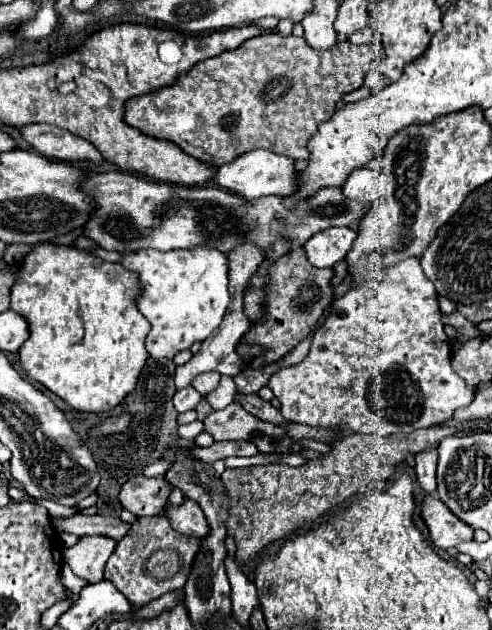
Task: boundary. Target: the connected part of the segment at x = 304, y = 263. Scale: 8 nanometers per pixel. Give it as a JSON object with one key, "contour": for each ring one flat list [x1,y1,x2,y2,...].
{"contour":[[297,248,291,254,283,256,271,266,271,288,267,288,267,316,261,324,253,326,241,340,251,344,261,344,267,348,263,358,267,362,279,360,283,354,293,350,317,324,325,308,331,304,333,292,329,282,333,278,333,268,315,268,309,264,305,250]]}

